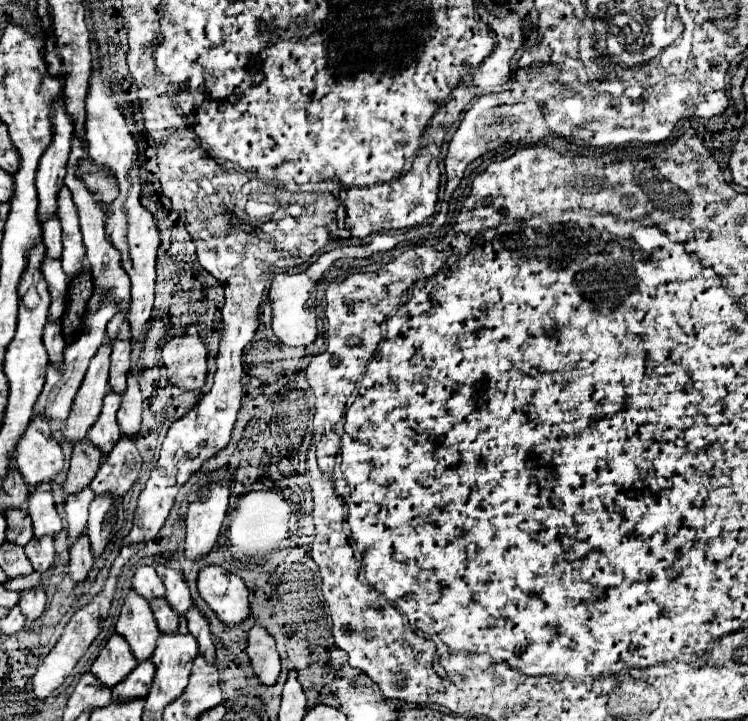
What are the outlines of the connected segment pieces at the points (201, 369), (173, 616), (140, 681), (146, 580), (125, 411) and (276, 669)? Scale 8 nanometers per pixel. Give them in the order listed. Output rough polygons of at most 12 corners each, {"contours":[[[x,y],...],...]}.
{"contours":[[[174,336],[162,348],[168,380],[200,388],[208,348],[200,336]],[[152,600],[160,632],[188,632],[186,618],[168,608],[166,600]],[[140,662],[116,688],[120,700],[142,698],[152,686],[156,666]],[[154,566],[134,572],[132,588],[146,600],[164,598]],[[130,374],[118,410],[120,432],[134,436],[140,428],[142,394]],[[260,624],[248,632],[246,654],[262,684],[280,674],[274,638]]]}

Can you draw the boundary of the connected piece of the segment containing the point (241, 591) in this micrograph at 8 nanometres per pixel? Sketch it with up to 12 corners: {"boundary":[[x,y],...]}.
{"boundary":[[218,564],[200,570],[198,592],[226,624],[250,612],[242,578]]}

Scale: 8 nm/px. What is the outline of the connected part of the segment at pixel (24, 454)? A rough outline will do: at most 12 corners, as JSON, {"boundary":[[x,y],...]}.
{"boundary":[[34,416],[16,464],[34,490],[64,468],[48,420]]}

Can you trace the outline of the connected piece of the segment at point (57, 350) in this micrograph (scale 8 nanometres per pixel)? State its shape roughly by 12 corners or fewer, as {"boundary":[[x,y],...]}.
{"boundary":[[58,320],[44,326],[50,360],[60,362],[66,340]]}

